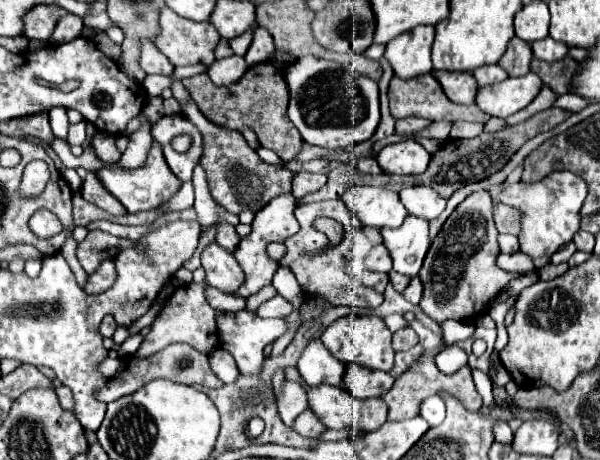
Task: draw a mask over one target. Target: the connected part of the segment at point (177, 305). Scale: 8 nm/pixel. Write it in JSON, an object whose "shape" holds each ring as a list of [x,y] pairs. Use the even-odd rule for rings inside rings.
{"shape":[[[185,284],[181,286],[165,304],[165,308],[161,310],[161,314],[157,316],[157,320],[153,322],[151,332],[145,336],[145,342],[141,344],[141,348],[137,350],[135,356],[151,356],[155,352],[159,352],[161,348],[175,344],[175,342],[185,342],[193,348],[197,348],[199,352],[211,354],[217,346],[219,346],[219,336],[217,336],[217,310],[213,310],[207,304],[205,298],[205,288],[207,284]]]}

